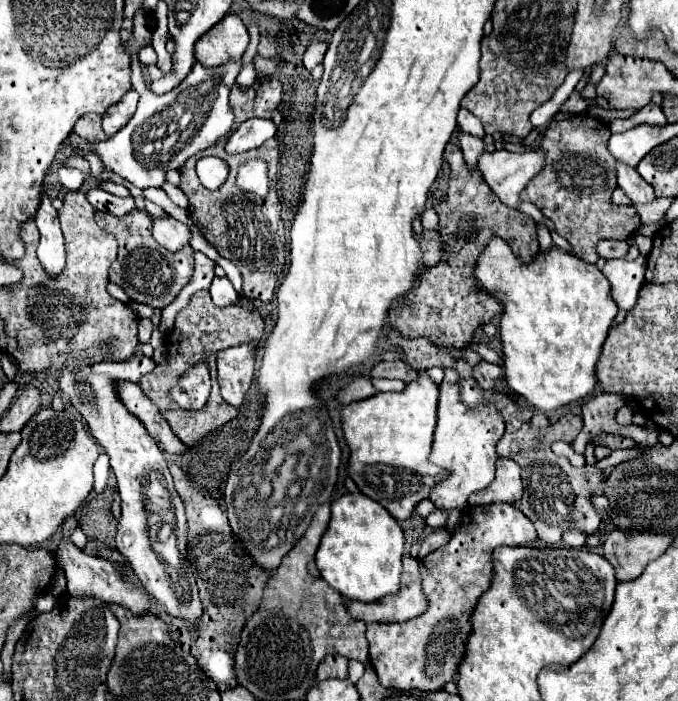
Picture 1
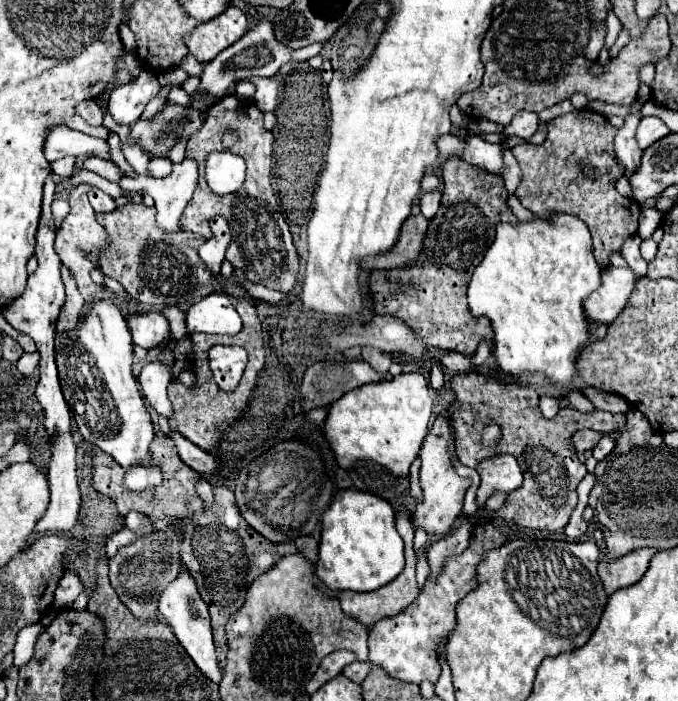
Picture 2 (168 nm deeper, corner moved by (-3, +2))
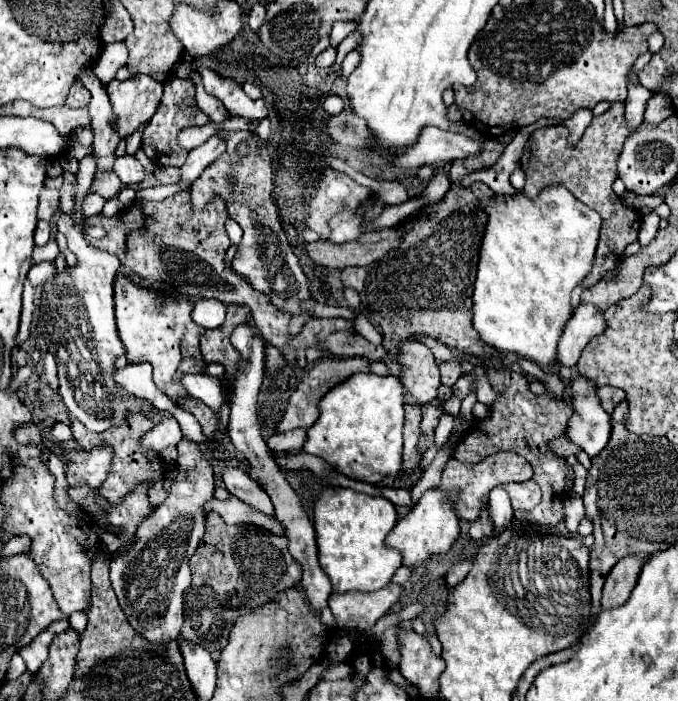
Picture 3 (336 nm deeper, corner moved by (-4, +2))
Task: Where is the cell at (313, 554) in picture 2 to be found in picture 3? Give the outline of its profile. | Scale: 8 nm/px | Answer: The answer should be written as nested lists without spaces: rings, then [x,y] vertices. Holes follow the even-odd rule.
[[[231,495],[227,500],[218,500],[213,497],[207,501],[203,506],[203,513],[207,515],[211,511],[218,512],[228,525],[253,523],[275,535],[286,535],[285,528],[276,519],[252,509],[234,495]]]

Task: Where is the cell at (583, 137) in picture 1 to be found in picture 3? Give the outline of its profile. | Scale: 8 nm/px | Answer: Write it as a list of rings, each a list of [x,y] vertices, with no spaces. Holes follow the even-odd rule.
[[[613,103],[611,109],[599,117],[591,119],[591,125],[585,129],[581,141],[573,147],[569,147],[569,129],[565,125],[551,125],[551,127],[541,127],[531,133],[525,151],[521,155],[521,169],[527,175],[527,183],[523,187],[523,195],[533,199],[539,195],[543,189],[553,187],[553,185],[563,185],[569,189],[579,201],[583,201],[587,207],[595,209],[601,219],[601,237],[595,253],[595,265],[591,275],[579,283],[579,287],[573,291],[573,307],[577,307],[579,295],[585,291],[585,287],[593,287],[597,279],[601,279],[607,271],[611,271],[617,263],[617,259],[623,255],[623,249],[637,241],[639,233],[639,213],[631,207],[627,207],[613,191],[613,181],[619,177],[617,175],[617,159],[621,155],[621,147],[625,139],[629,137],[625,119],[623,119],[623,103]]]

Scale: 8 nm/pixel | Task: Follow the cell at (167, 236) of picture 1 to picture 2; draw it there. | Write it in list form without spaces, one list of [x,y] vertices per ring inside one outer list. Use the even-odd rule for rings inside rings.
[[[184,159],[182,163],[176,163],[172,165],[172,173],[168,177],[162,177],[162,179],[154,179],[154,177],[144,177],[144,175],[138,175],[134,179],[130,177],[124,177],[120,181],[120,187],[124,191],[130,191],[130,193],[148,193],[152,199],[154,199],[154,205],[158,209],[158,225],[166,231],[180,231],[180,215],[184,211],[184,207],[188,205],[188,201],[192,199],[192,193],[198,185],[198,163],[194,159]]]

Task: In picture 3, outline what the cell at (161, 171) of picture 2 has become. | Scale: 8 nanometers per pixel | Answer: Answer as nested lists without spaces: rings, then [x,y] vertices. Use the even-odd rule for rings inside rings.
[[[133,155],[117,157],[113,171],[121,179],[121,185],[139,185],[147,177],[145,167]]]

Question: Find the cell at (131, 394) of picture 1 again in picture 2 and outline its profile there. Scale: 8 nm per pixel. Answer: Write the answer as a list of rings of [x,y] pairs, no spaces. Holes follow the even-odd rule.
[[[170,433],[170,439],[174,441],[176,449],[178,449],[178,455],[180,459],[192,467],[194,471],[198,471],[200,475],[212,475],[212,473],[218,473],[220,465],[216,463],[216,457],[210,455],[208,451],[196,447],[194,443],[190,443],[188,439],[184,439],[180,433]]]

